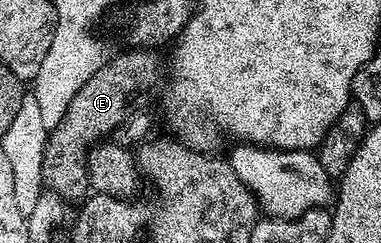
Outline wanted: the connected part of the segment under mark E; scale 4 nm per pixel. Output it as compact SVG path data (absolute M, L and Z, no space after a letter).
M131 50L121 56L105 59L97 72L74 94L66 114L58 126L51 129L45 146L43 183L56 191L66 202L80 202L89 195L88 152L105 139L104 136L123 129L133 114L145 107L148 95L160 80L160 60L155 51Z

